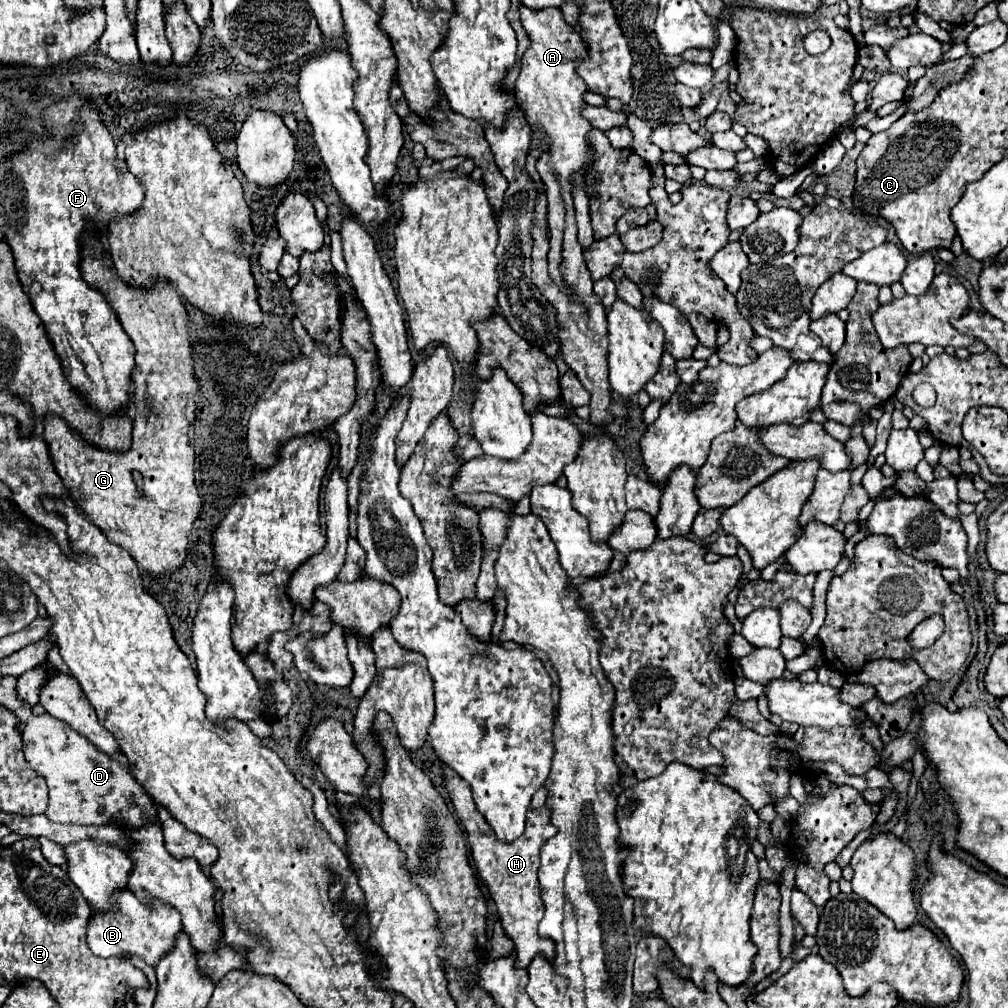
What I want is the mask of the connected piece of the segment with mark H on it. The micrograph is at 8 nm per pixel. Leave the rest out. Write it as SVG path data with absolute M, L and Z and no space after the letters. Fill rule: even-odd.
M444 768L444 776L448 782L446 790L452 798L456 816L468 834L468 844L472 850L478 878L484 882L484 886L490 892L490 898L496 902L498 918L500 918L500 924L502 924L506 936L514 942L516 968L528 968L536 956L544 956L548 962L552 962L554 944L542 944L542 936L538 934L538 924L540 924L542 912L544 912L540 884L538 884L540 848L548 838L552 838L558 832L556 826L550 822L550 808L544 806L538 810L530 810L524 834L518 840L514 840L512 844L504 844L502 840L496 840L492 836L492 828L488 828L488 822L476 810L468 784L464 784L464 780L460 780L458 776L452 776L452 772L448 772L446 768Z

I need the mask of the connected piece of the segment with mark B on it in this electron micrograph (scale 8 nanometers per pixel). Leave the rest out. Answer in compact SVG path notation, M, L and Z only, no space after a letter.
M118 892L118 912L106 914L96 912L92 916L92 924L88 924L88 946L100 958L110 956L138 956L148 966L158 966L158 962L174 948L176 936L182 932L180 914L168 904L158 904L152 900L152 906L142 906L140 900L130 892Z

